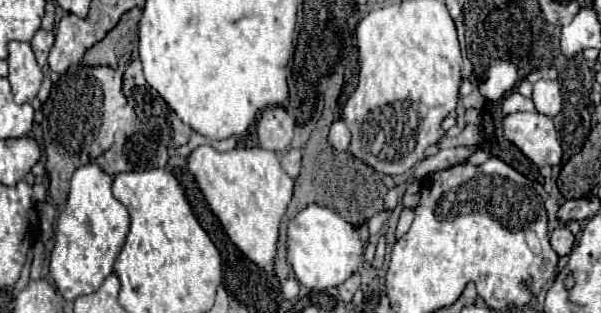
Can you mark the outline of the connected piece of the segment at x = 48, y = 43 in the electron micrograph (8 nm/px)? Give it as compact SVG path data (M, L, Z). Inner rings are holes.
M38 30L32 38L32 50L36 54L36 62L40 66L46 66L46 60L48 60L48 54L50 54L50 48L54 44L54 34L52 32L46 32L46 30Z

